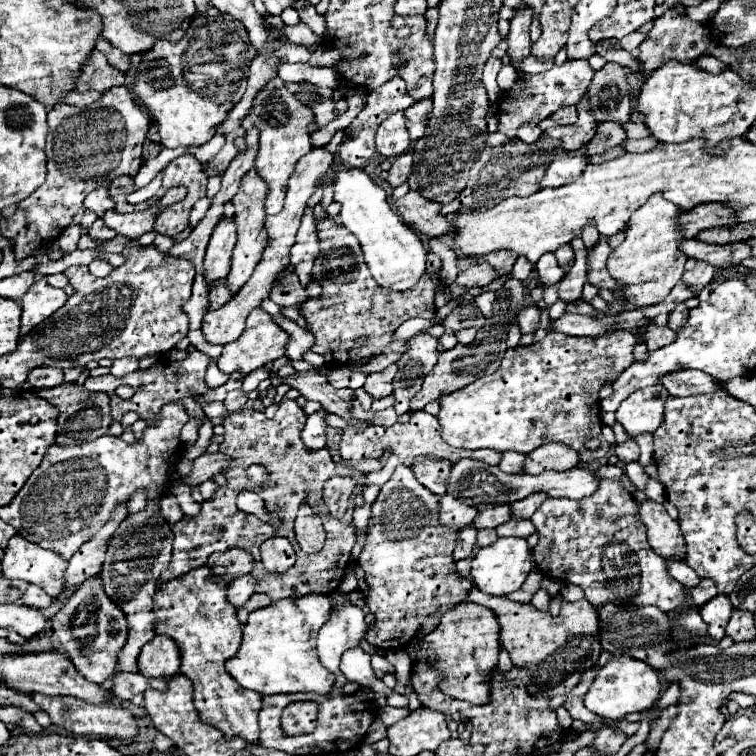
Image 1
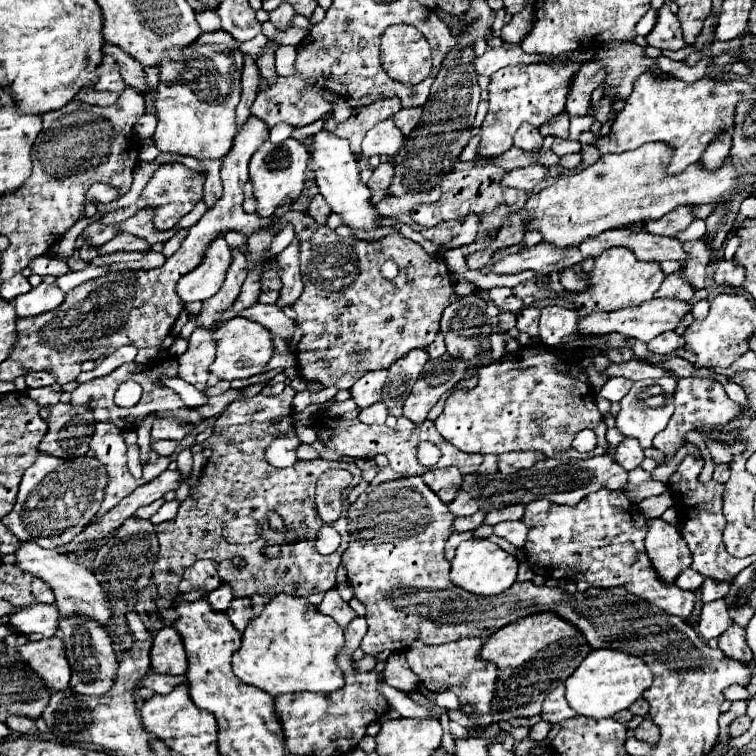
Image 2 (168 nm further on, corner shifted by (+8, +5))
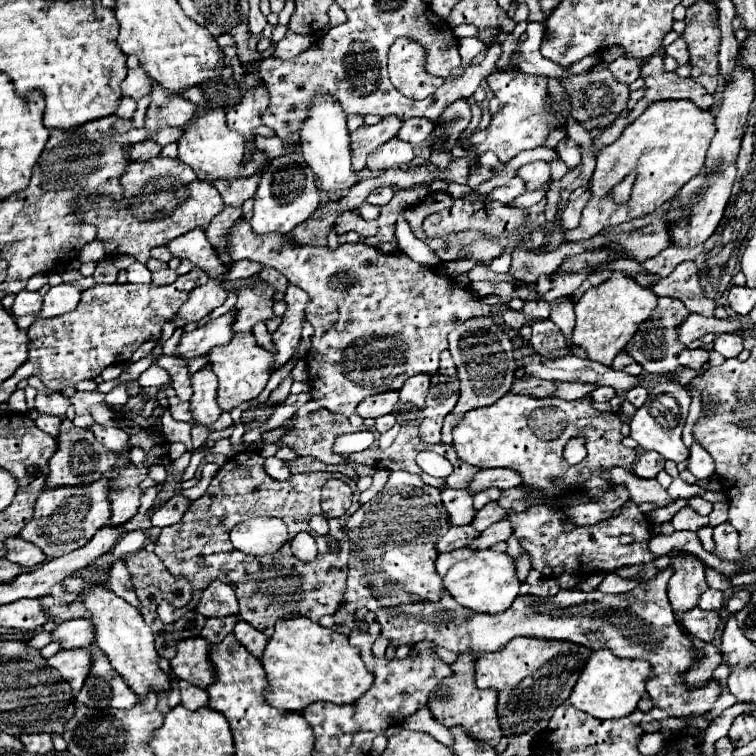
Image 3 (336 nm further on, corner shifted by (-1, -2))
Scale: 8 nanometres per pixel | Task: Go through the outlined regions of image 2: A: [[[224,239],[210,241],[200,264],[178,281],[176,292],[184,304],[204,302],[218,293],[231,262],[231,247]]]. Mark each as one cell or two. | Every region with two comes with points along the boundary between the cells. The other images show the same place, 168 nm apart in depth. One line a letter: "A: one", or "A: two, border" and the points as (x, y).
A: one

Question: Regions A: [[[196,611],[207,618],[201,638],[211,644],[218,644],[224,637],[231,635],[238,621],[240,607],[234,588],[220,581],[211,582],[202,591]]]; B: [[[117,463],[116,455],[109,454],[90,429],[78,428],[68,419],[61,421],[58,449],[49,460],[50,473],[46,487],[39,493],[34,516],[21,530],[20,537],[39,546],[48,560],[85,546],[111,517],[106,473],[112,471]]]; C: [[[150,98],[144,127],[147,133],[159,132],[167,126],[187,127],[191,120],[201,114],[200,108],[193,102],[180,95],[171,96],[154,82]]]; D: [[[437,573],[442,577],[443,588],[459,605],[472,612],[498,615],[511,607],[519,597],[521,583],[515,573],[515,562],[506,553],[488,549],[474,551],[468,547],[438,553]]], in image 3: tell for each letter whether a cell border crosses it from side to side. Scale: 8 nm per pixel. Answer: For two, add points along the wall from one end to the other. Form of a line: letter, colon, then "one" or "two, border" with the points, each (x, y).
A: two, border (237, 616), (226, 615), (207, 618)
B: two, border (105, 475), (90, 484), (54, 488), (46, 487)
C: one
D: two, border (474, 553), (462, 560), (456, 561), (441, 576)

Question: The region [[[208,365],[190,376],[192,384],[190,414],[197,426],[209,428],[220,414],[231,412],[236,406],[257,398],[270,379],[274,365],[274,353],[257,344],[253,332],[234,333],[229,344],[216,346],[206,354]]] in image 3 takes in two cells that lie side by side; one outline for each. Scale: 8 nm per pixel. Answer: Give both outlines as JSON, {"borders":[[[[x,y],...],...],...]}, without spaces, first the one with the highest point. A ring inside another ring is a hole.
{"borders":[[[[251,331],[234,333],[229,344],[216,346],[206,355],[208,365],[218,379],[216,399],[223,412],[231,412],[243,402],[257,398],[266,387],[273,371],[274,353],[259,346]]],[[[210,365],[190,376],[190,379],[192,395],[188,403],[191,418],[197,426],[209,428],[217,422],[217,418],[222,413],[216,399],[218,379],[216,379],[216,374],[211,370]]]]}

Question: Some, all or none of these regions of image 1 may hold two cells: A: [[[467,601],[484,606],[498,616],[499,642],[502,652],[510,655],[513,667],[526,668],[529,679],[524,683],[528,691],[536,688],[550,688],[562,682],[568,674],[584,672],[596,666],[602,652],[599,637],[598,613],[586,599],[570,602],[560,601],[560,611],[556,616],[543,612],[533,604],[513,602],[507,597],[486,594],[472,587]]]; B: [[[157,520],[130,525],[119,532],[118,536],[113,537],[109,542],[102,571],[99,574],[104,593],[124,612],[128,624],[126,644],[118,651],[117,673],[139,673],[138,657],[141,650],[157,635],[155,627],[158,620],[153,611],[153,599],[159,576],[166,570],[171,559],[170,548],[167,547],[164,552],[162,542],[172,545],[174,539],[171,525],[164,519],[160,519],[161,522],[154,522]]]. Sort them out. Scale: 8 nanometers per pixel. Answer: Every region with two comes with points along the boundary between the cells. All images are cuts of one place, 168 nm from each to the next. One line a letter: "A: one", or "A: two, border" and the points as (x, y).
A: one
B: one

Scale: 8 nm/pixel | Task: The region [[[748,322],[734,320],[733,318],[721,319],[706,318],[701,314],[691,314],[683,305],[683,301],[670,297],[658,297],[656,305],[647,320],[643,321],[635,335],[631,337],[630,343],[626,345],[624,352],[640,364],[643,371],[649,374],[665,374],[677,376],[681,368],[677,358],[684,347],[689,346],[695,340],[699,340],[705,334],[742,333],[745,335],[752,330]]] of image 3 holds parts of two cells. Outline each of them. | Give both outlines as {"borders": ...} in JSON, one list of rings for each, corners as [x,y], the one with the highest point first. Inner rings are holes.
{"borders":[[[[658,297],[656,305],[647,320],[643,321],[635,335],[631,337],[630,343],[626,345],[624,352],[640,364],[643,371],[649,374],[665,374],[677,376],[681,368],[677,358],[684,350],[684,344],[680,343],[678,328],[689,315],[689,310],[683,305],[683,301],[670,297]]],[[[689,314],[678,328],[678,336],[680,343],[684,347],[689,346],[695,340],[699,340],[705,334],[725,334],[725,333],[742,333],[745,335],[752,330],[752,325],[748,322],[734,320],[733,318],[721,319],[706,318],[701,314]]]]}

